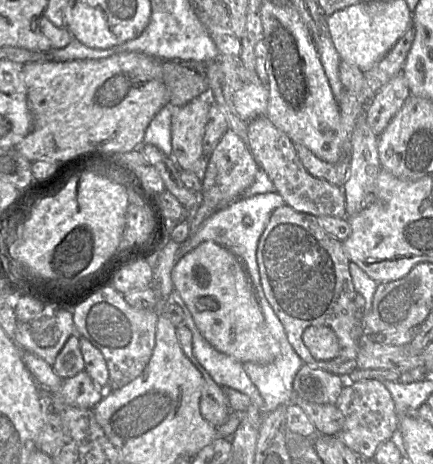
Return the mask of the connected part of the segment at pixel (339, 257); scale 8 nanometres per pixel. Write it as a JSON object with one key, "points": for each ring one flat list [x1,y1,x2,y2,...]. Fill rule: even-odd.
{"points":[[285,204,276,208,270,216,258,243,257,262,266,299,304,364,338,376,348,376,357,369,362,310,358,310,355,304,356,291,349,271,350,260,342,242,327,233,317,217,298,212],[309,326,326,326,335,332,339,344,335,358,318,360,313,357,303,342,303,333]]}

